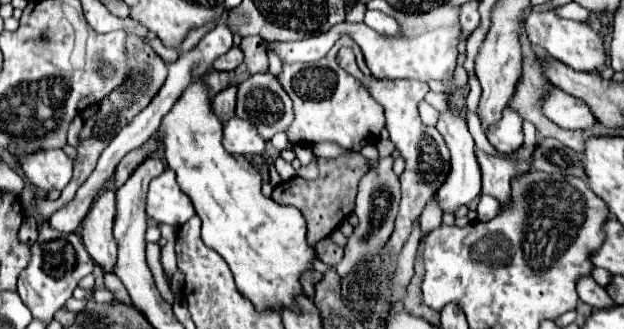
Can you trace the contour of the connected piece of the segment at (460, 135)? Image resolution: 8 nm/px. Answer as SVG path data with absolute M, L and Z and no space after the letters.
M452 105L452 109L444 115L440 115L440 121L436 125L436 129L442 133L448 151L450 151L450 175L446 177L446 183L442 183L442 187L438 189L438 199L440 199L440 207L442 211L450 211L454 213L460 205L468 205L474 197L480 195L480 167L474 155L474 139L466 127L466 121L460 119L460 111L456 105Z

